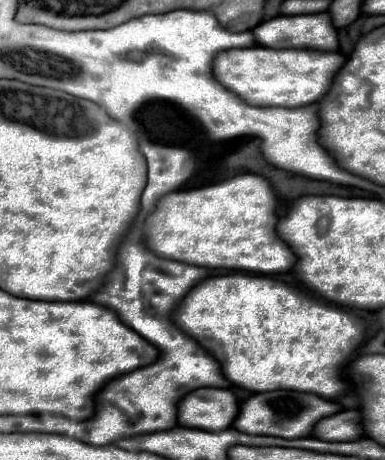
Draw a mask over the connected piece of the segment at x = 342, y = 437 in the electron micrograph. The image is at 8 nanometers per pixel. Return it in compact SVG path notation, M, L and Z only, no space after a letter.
M339 411L335 415L329 415L315 425L311 435L321 441L355 441L355 439L363 437L359 413L357 411Z

